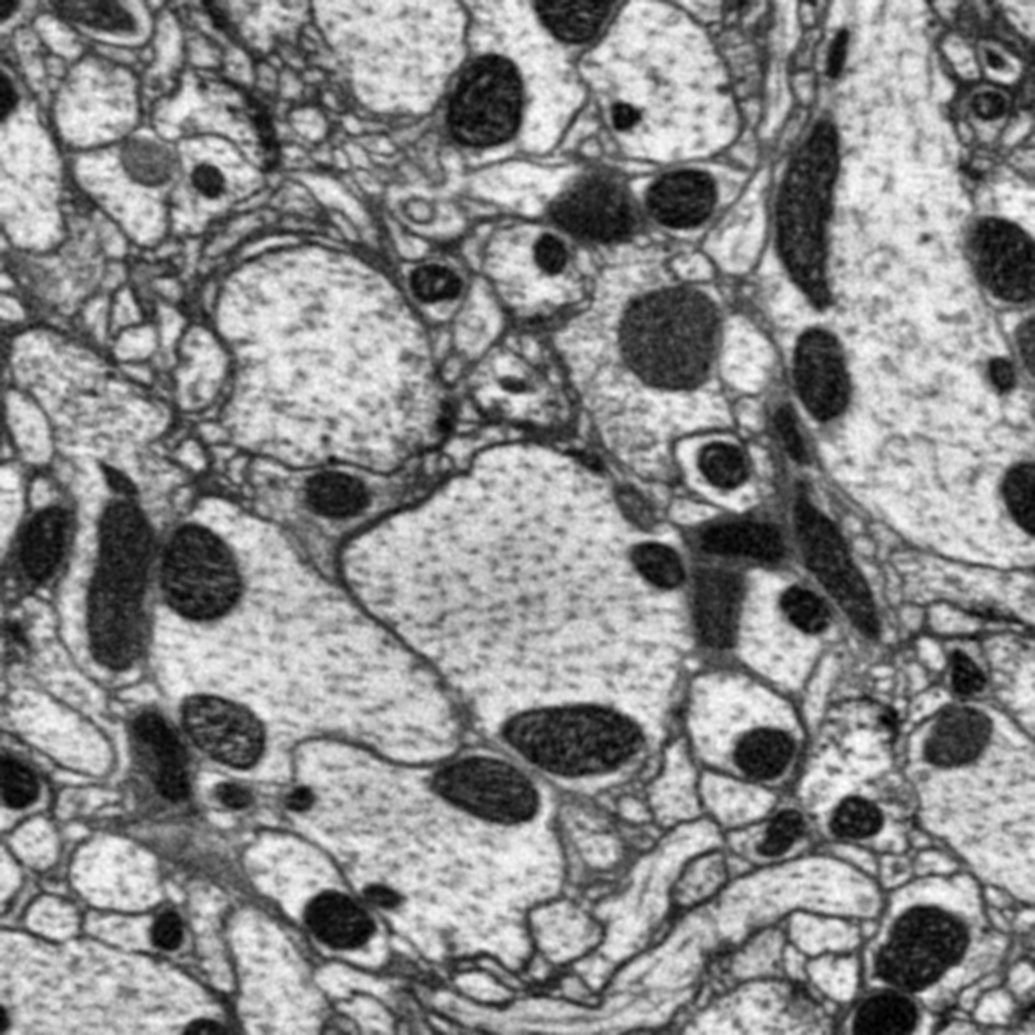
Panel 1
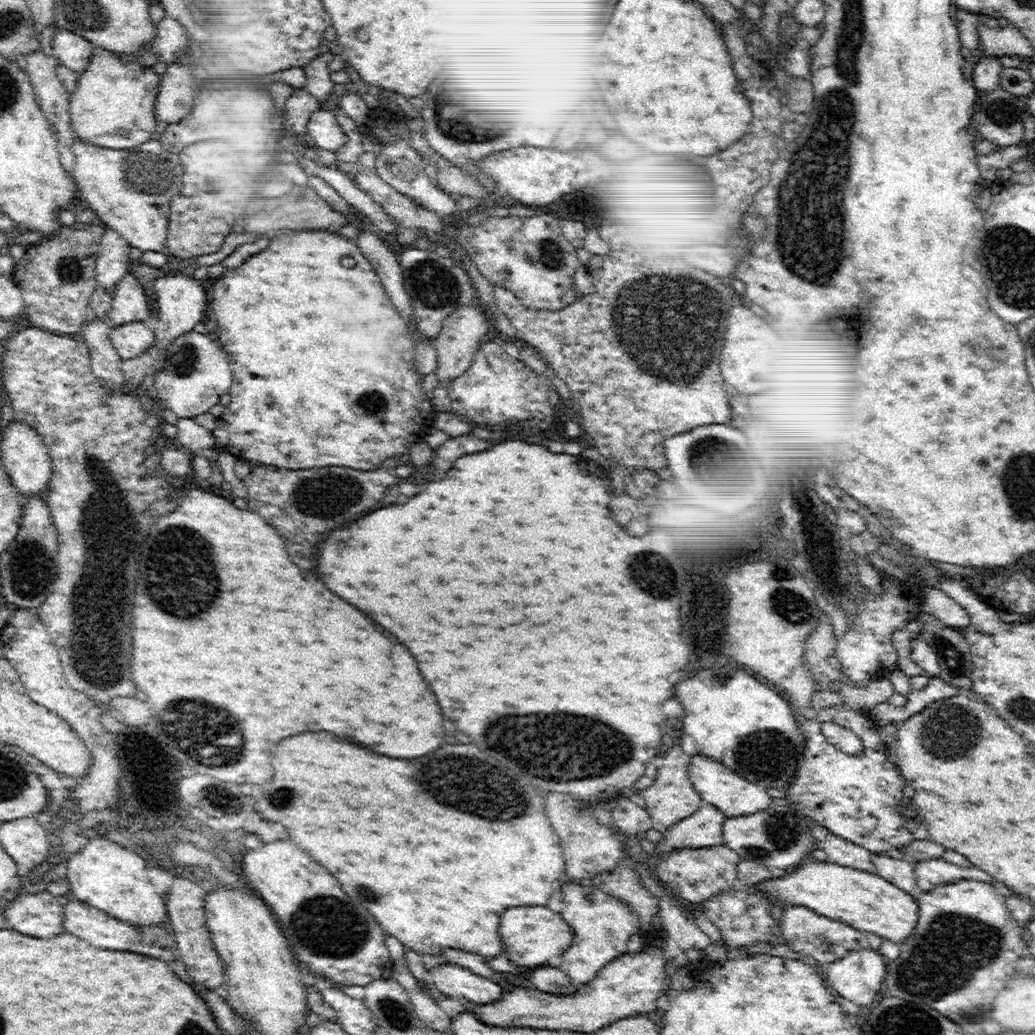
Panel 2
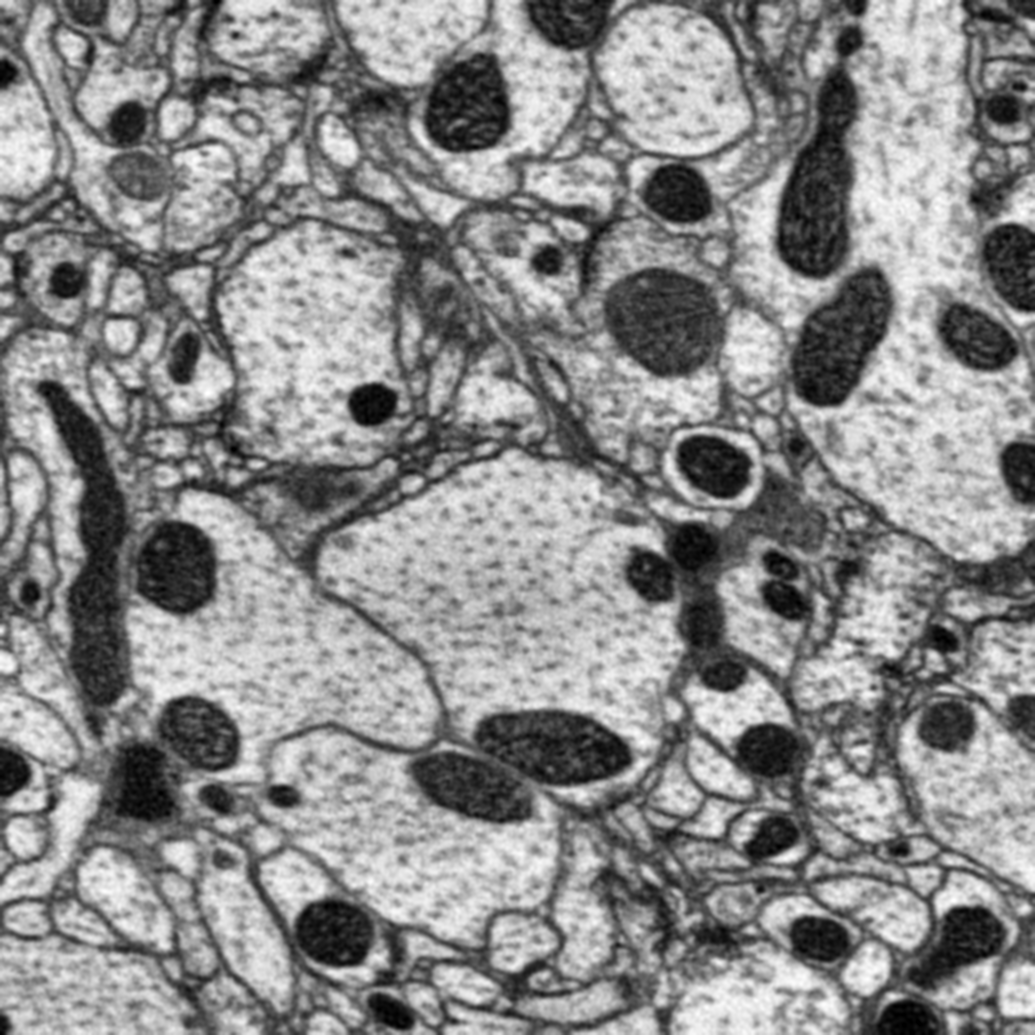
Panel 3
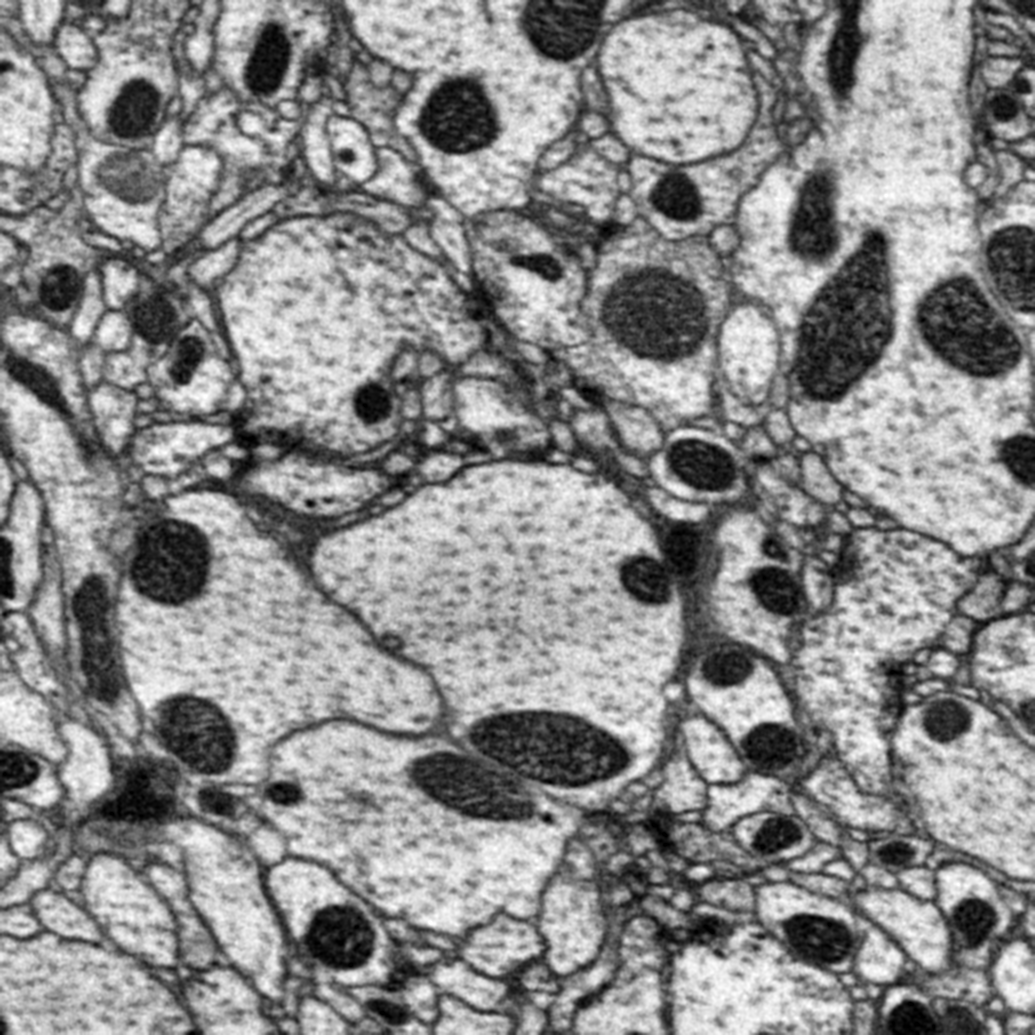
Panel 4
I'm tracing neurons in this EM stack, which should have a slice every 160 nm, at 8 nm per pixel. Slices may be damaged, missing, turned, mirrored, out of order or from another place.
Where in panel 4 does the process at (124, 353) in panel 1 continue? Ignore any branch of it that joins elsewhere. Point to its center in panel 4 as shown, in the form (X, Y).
(114, 332)

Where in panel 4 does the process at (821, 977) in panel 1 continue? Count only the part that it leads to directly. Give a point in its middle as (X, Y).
(879, 961)

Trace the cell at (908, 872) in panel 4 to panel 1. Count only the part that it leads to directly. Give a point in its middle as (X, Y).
(933, 861)

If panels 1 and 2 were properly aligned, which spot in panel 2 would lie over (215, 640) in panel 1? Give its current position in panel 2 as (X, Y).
(201, 644)

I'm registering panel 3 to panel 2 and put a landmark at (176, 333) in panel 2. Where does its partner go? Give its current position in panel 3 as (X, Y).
(176, 333)

